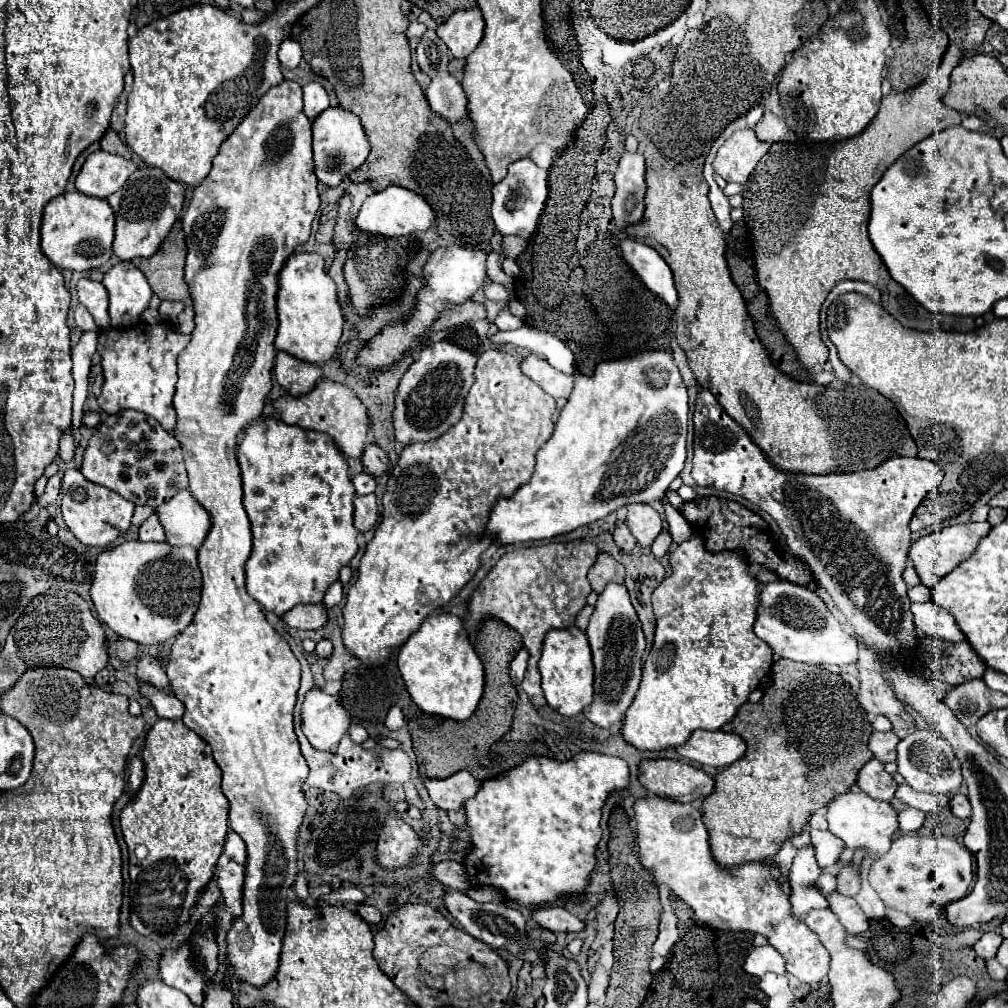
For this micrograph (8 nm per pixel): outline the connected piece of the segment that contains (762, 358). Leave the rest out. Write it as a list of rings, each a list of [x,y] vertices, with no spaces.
[[[665,159],[661,167],[649,167],[645,217],[641,221],[641,227],[637,225],[633,233],[635,241],[647,243],[655,251],[659,251],[659,255],[667,261],[675,275],[675,287],[679,291],[679,305],[675,311],[675,337],[679,347],[689,357],[689,367],[697,377],[697,383],[709,389],[717,397],[717,401],[721,401],[723,409],[729,411],[729,415],[733,415],[733,419],[749,431],[749,437],[783,471],[847,473],[873,469],[891,457],[915,457],[917,447],[913,443],[913,437],[909,435],[909,429],[905,427],[905,421],[897,413],[895,405],[879,391],[869,389],[867,397],[865,385],[849,385],[837,381],[835,393],[823,393],[823,385],[805,385],[795,379],[787,379],[787,375],[773,365],[769,351],[755,333],[745,299],[731,279],[725,261],[725,233],[721,231],[719,221],[715,219],[709,205],[709,185],[703,181],[701,171],[701,159],[685,159],[685,163],[669,163],[669,159]]]

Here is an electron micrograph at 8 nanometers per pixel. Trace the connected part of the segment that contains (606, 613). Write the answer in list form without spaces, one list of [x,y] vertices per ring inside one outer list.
[[[609,583],[603,593],[599,593],[595,611],[587,627],[589,645],[595,663],[595,699],[583,711],[585,717],[597,727],[615,731],[621,727],[625,711],[633,703],[633,697],[641,681],[641,655],[645,651],[645,637],[641,631],[641,621],[631,605],[627,587],[623,583]]]

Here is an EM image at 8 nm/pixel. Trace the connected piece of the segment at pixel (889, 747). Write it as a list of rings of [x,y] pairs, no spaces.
[[[873,731],[871,737],[869,737],[869,749],[873,751],[873,755],[881,763],[895,761],[895,757],[897,757],[897,751],[895,751],[897,743],[899,743],[899,737],[893,731],[887,731],[887,733]]]

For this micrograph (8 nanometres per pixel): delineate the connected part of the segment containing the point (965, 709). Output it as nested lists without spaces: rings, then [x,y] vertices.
[[[969,681],[969,683],[973,685],[963,683],[961,687],[955,687],[953,699],[951,699],[951,691],[945,697],[945,703],[953,709],[953,713],[965,727],[975,725],[977,719],[981,719],[993,709],[991,689],[985,687],[981,681]]]

